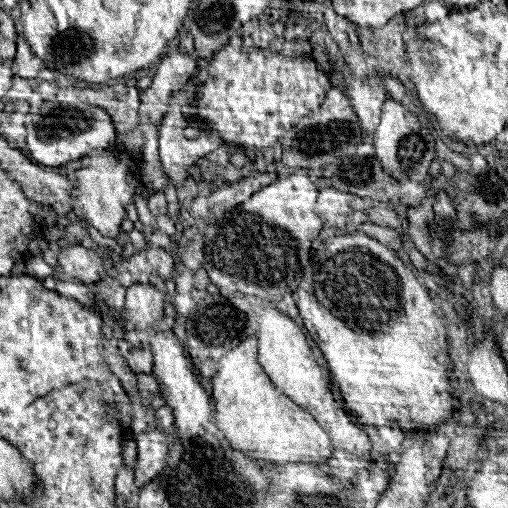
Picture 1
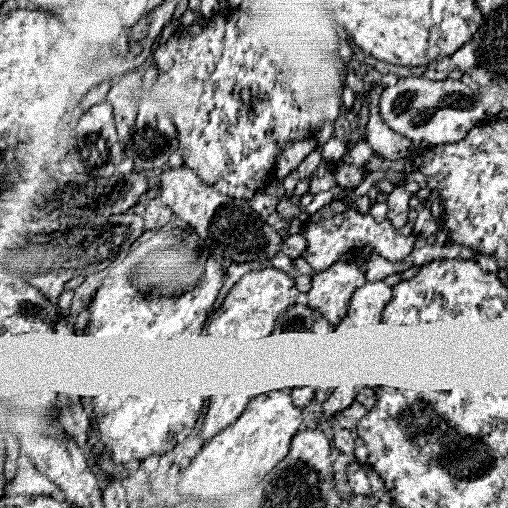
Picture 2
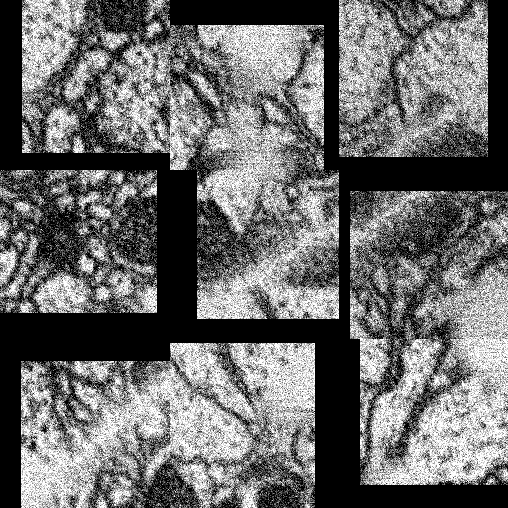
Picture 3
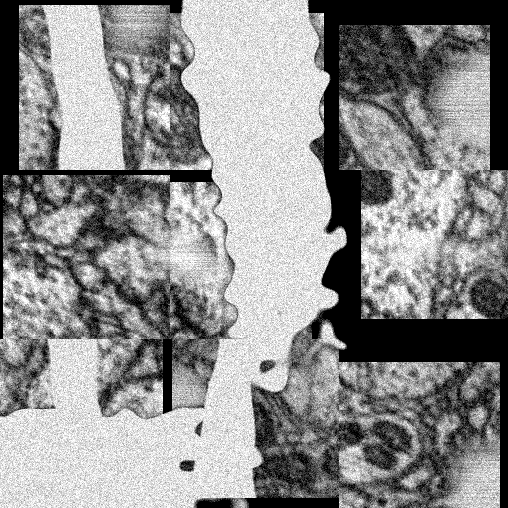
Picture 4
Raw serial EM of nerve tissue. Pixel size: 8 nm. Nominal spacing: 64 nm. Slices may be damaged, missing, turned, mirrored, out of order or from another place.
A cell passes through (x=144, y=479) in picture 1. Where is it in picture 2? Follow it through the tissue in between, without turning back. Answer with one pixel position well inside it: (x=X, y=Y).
(x=356, y=473)

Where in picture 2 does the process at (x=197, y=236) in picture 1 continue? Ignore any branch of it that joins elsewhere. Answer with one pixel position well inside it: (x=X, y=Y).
(x=295, y=246)

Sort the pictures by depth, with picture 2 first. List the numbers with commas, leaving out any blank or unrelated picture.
2, 4, 3, 1

